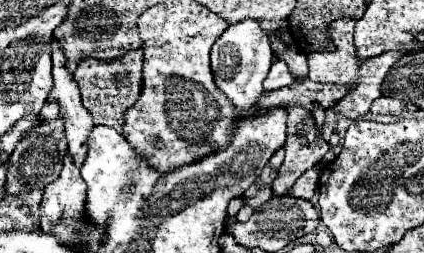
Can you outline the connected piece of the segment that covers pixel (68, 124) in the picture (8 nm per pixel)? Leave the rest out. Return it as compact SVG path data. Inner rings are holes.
M53 41L53 77L55 85L51 89L51 99L55 99L61 107L69 153L73 157L73 163L81 167L87 157L87 137L95 125L87 109L83 109L79 89L73 81L73 75L65 67L65 57L57 41Z

